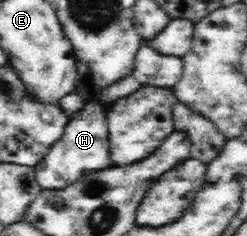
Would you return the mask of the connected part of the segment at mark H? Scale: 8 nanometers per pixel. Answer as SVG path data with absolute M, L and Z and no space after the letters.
M91 101L86 102L81 111L71 115L63 137L49 148L49 152L37 166L34 166L34 169L41 190L61 190L84 178L86 174L99 173L113 165L106 106L99 101Z

